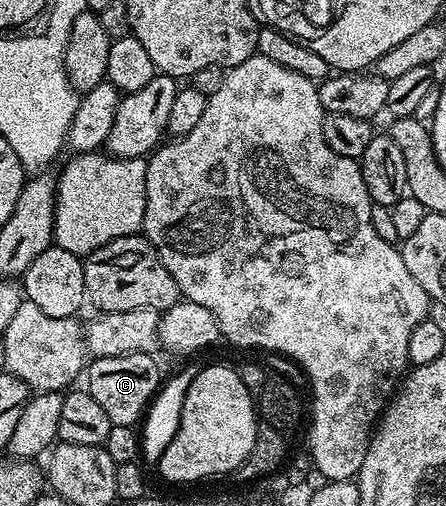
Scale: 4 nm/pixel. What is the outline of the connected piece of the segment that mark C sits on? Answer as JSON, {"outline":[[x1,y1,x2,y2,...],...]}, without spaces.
{"outline":[[135,353,134,355,93,359,88,364,87,390,89,395,95,397,95,402,102,407,103,413,107,413,114,427,119,425,132,427,142,422,149,404,163,383,163,376,161,377,161,371,157,368,155,360,153,355]]}

